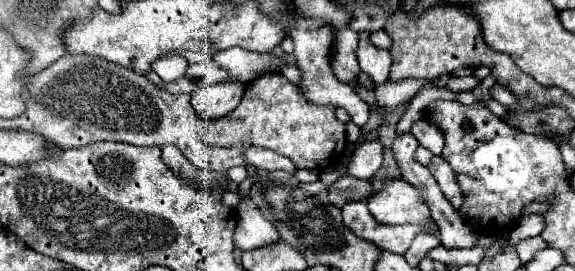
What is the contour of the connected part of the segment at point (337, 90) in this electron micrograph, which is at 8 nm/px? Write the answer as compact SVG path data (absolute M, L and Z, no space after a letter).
M310 19L310 21L298 21L298 25L288 29L288 35L294 41L294 59L298 63L298 69L302 71L302 81L298 87L308 97L308 101L312 101L316 105L330 105L332 103L332 105L344 107L350 113L352 121L358 127L364 127L370 117L368 105L356 95L354 87L350 87L348 83L342 83L334 77L332 67L330 67L330 47L332 47L334 33L332 31L318 31L320 27L324 27L320 21Z

